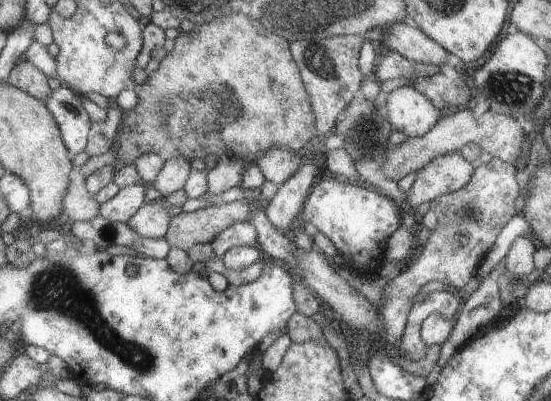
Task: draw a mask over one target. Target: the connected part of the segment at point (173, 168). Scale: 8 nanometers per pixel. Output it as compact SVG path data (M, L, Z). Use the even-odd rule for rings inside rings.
M176 158L176 160L166 160L166 166L164 170L160 172L158 180L152 184L160 194L162 194L162 200L178 190L184 190L188 180L190 180L190 174L194 172L194 166L188 158Z

